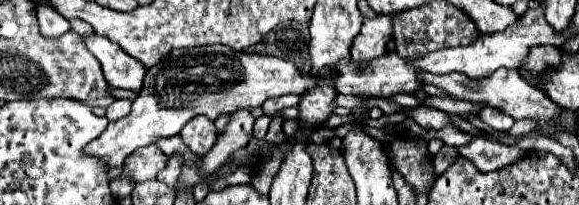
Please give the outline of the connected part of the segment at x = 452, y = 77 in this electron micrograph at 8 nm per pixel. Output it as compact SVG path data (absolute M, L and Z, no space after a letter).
M506 68L496 70L494 74L490 74L490 78L486 78L486 82L470 82L470 78L466 78L466 74L458 74L458 72L454 72L454 74L422 74L422 82L444 90L452 98L498 108L498 110L506 112L508 116L512 116L514 120L534 118L544 132L554 132L554 128L550 126L550 120L558 118L562 112L560 106L556 106L540 88L534 88L530 82L526 82L516 70L506 70Z

